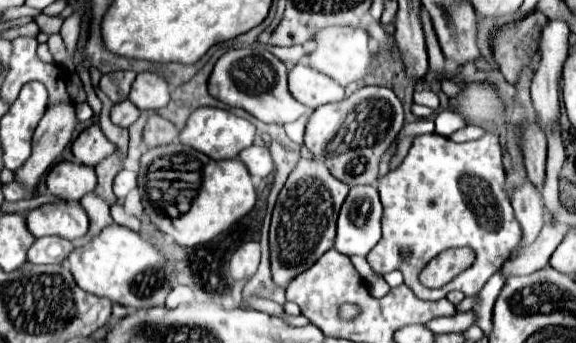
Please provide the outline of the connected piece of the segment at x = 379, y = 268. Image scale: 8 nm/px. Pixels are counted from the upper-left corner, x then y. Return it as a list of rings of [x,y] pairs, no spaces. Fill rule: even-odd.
[[[437,133],[417,135],[401,165],[379,179],[379,195],[383,205],[383,237],[367,255],[367,263],[377,275],[399,269],[405,285],[419,299],[441,299],[453,289],[469,297],[477,295],[487,279],[519,247],[523,237],[505,189],[501,145],[493,133],[485,133],[481,139],[467,143],[455,143]],[[401,247],[411,249],[407,259],[401,257]],[[451,247],[473,249],[473,265],[441,289],[421,287],[421,269]]]

